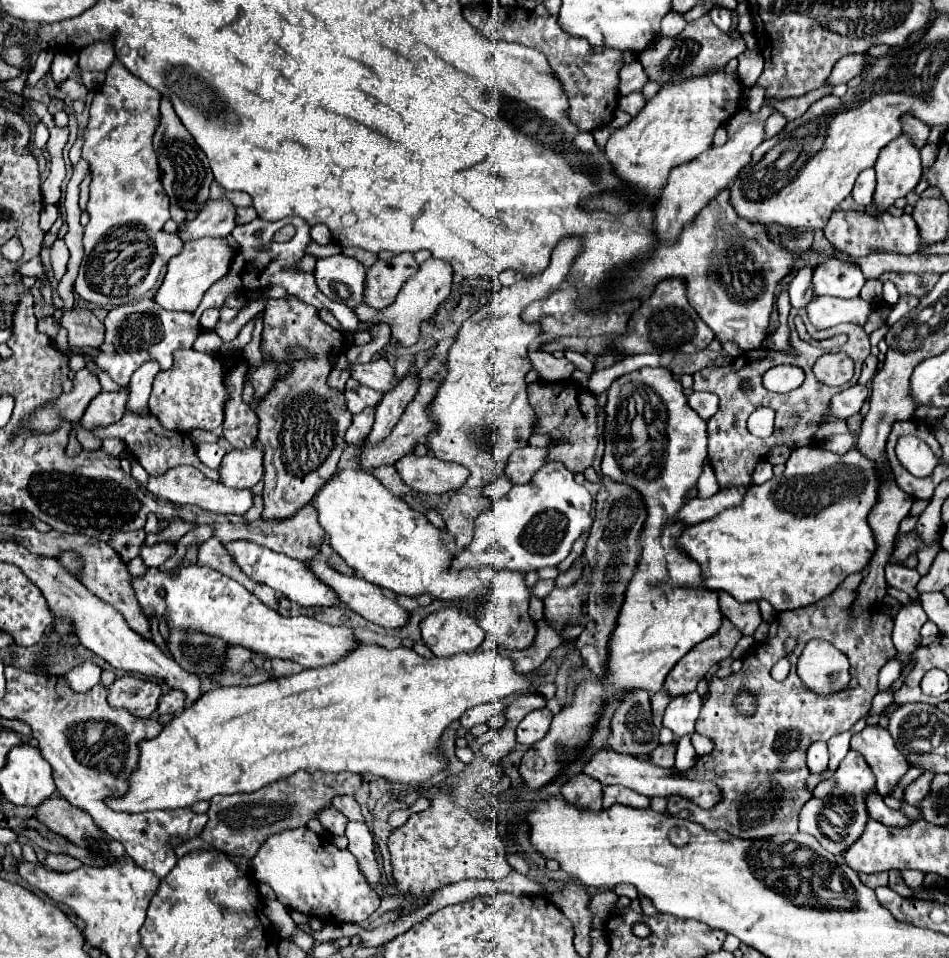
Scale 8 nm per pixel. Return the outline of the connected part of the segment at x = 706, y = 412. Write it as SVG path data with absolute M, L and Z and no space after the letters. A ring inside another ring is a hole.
M691 392L687 396L687 404L703 418L703 420L709 420L717 408L719 408L719 398L711 392Z

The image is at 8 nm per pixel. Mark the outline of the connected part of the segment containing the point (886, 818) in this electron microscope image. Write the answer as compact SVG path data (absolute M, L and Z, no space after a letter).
M869 794L867 796L867 810L869 810L869 816L885 826L897 826L897 828L907 828L911 826L915 820L907 818L901 810L893 810L889 808L883 798L879 798L879 794Z

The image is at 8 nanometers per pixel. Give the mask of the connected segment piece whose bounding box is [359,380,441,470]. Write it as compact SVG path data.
M423 380L421 386L419 386L419 392L417 396L413 398L413 402L407 406L405 414L401 416L401 420L395 424L395 428L391 430L391 434L387 438L383 438L381 442L377 444L371 444L371 446L361 446L361 454L359 454L359 464L363 470L373 470L373 468L379 468L379 466L385 466L385 464L395 464L399 458L403 458L405 454L409 454L415 446L415 442L419 442L421 438L425 438L433 428L433 422L427 418L427 404L435 398L437 394L437 388L439 388L441 382L433 382L433 380Z

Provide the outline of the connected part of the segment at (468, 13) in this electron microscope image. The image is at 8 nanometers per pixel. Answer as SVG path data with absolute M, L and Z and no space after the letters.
M479 2L479 4L469 4L463 8L463 16L465 20L477 28L483 36L493 38L493 40L509 40L509 42L517 42L517 44L525 44L531 48L537 48L539 52L543 52L553 68L553 72L557 74L557 78L563 84L563 90L569 98L569 118L579 126L579 130L595 130L599 126L605 126L611 122L613 118L613 110L617 108L617 84L619 84L619 70L623 66L623 52L621 50L613 50L613 48L593 48L585 38L573 38L569 36L557 22L557 16L535 16L535 12L527 12L521 10L517 6L501 6L499 2Z

